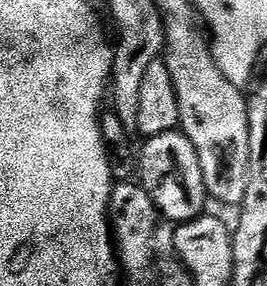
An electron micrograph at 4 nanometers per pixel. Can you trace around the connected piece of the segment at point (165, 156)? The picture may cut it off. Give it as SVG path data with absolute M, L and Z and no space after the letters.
M173 131L147 138L143 144L138 149L138 181L144 186L150 199L154 199L154 207L158 207L164 220L169 223L183 223L205 216L204 204L209 204L210 198L202 175L202 163L198 163L198 151L194 151L194 143L190 143L185 133Z

